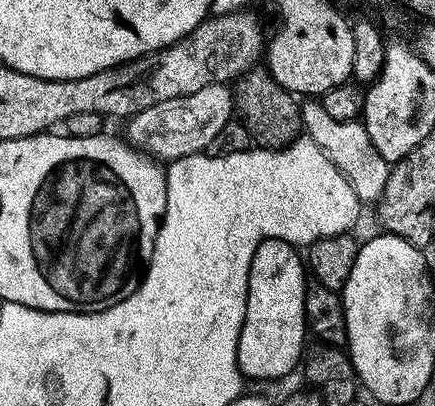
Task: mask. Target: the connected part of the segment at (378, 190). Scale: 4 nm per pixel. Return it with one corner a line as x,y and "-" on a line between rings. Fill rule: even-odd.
313,98
306,99
300,105
300,112
306,135
321,146
339,172
350,181
360,201
377,201
385,188
391,166
378,153
363,124
356,120
336,120
320,101

